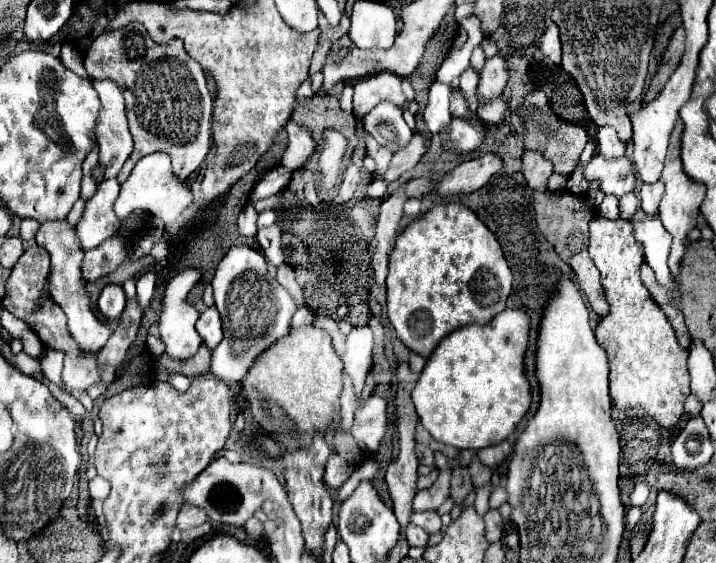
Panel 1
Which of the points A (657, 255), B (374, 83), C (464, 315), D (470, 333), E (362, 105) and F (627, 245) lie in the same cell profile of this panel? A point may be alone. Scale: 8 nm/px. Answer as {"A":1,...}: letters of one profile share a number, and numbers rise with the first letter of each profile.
{"A":1,"B":2,"C":3,"D":4,"E":2,"F":5}

